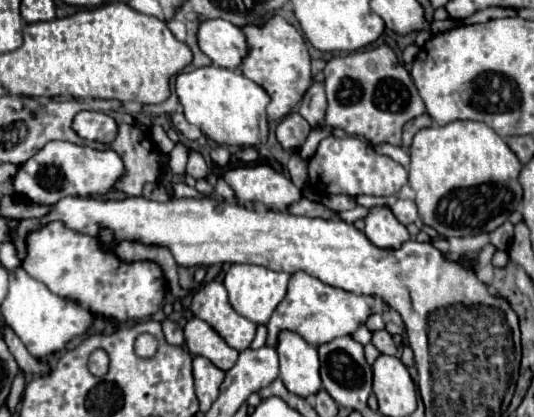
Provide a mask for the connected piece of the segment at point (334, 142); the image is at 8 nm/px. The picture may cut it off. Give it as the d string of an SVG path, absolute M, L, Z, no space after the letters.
M326 137L320 141L316 153L308 159L308 187L314 189L314 193L320 193L320 195L350 195L350 197L356 197L356 195L396 195L406 183L408 183L408 173L406 169L392 161L390 157L384 157L384 155L378 155L372 145L366 145L364 141L360 141L358 137Z

